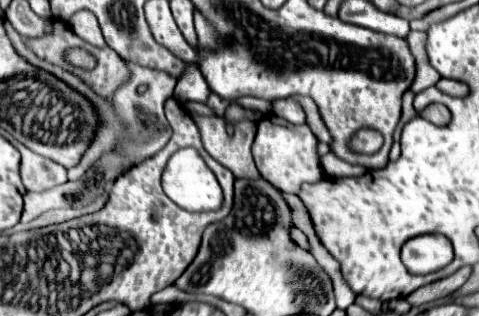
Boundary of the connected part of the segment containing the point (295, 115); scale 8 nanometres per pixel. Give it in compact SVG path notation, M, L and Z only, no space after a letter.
M280 99L280 101L274 101L274 109L272 109L278 117L290 121L290 123L304 123L304 111L298 103L294 103L292 99Z

